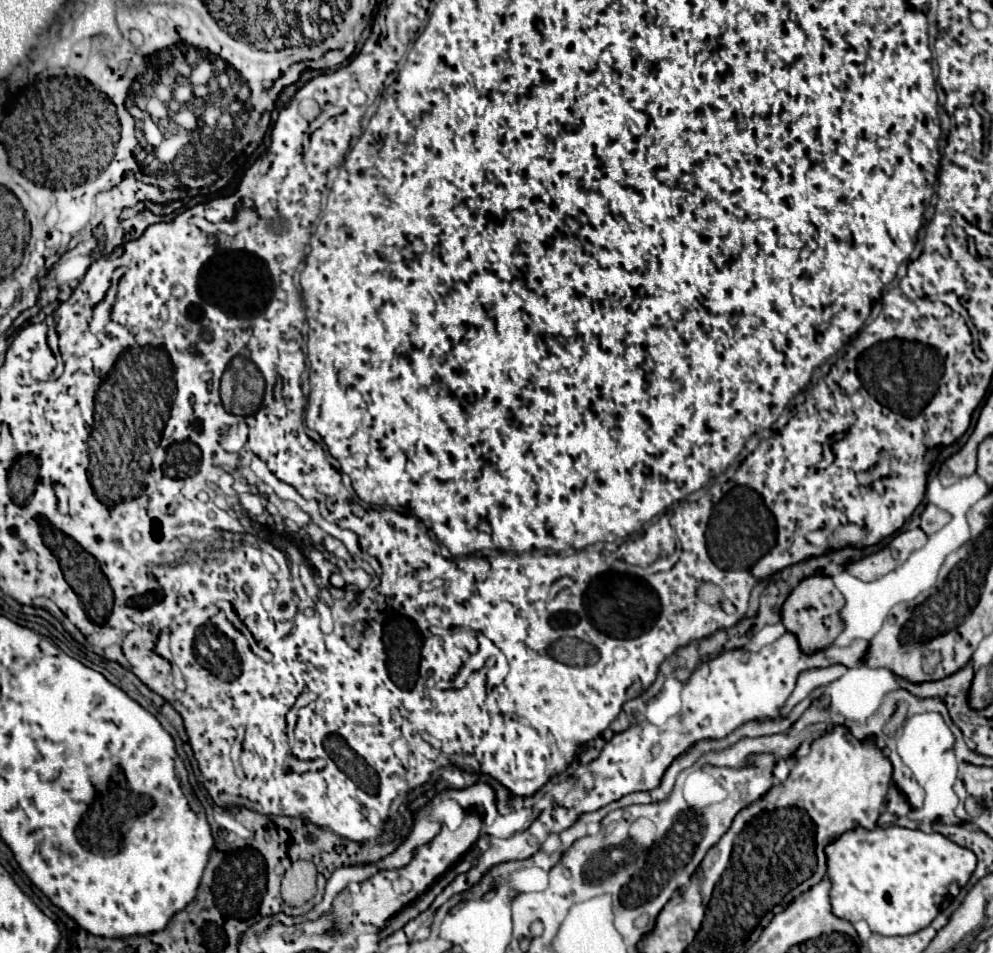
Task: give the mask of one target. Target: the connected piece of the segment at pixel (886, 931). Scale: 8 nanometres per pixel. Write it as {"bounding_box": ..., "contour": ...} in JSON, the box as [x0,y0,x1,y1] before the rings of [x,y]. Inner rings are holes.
{"bounding_box":[825,826,977,936],"contour":[[[899,826],[889,828],[855,828],[845,832],[837,840],[833,840],[827,848],[827,874],[825,878],[831,882],[831,910],[841,920],[855,924],[857,920],[865,920],[871,932],[881,936],[909,936],[923,928],[927,928],[933,918],[945,910],[951,900],[961,892],[961,888],[969,882],[977,858],[971,850],[947,840],[945,836],[931,832],[925,834],[921,830],[907,830]]]}

